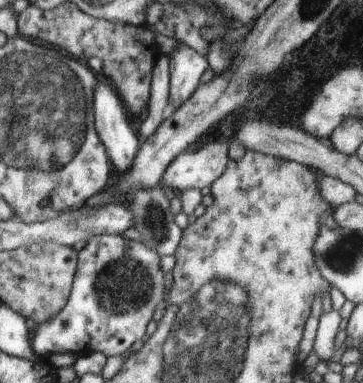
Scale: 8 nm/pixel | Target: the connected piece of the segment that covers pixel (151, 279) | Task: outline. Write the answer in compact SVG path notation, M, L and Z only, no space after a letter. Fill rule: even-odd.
M103 234L92 237L78 251L76 272L67 305L57 313L51 321L38 322L31 336L32 348L39 355L53 355L57 358L61 353L87 355L101 351L109 356L125 356L135 343L145 337L145 329L155 315L157 305L164 300L165 289L168 287L169 276L161 271L161 257L157 251L145 247L137 240L124 239L117 234Z

